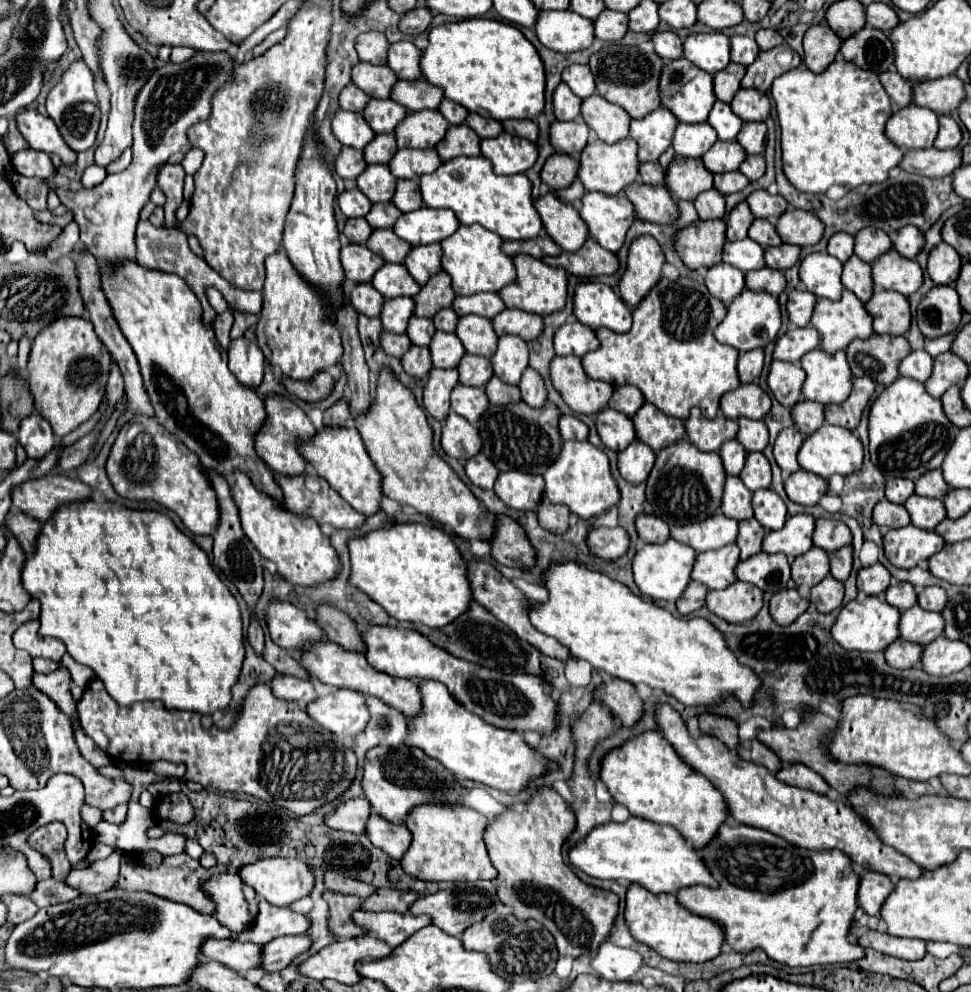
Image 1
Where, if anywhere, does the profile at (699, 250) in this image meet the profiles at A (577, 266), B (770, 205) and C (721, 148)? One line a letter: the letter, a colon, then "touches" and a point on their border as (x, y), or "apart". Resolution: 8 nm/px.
A: apart
B: apart
C: apart

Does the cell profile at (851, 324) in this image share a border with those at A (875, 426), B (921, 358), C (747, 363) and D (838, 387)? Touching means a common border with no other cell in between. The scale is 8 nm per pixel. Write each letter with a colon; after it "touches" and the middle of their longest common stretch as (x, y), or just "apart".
A: apart
B: apart
C: apart
D: touches (830, 352)

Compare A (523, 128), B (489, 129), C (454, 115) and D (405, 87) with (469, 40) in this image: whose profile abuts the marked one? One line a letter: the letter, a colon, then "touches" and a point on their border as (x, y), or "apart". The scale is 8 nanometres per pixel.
A: touches (520, 118)
B: touches (480, 114)
C: touches (458, 103)
D: touches (435, 86)

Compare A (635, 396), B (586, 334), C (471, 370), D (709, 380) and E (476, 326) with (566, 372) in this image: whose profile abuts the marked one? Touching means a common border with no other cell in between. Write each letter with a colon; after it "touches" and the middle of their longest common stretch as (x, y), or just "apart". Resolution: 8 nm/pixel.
A: touches (610, 396)
B: touches (569, 355)
C: apart
D: touches (594, 378)
E: apart

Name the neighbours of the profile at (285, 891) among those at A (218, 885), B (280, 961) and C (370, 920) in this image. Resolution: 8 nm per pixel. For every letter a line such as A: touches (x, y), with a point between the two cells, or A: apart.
A: touches (247, 885)
B: apart
C: apart

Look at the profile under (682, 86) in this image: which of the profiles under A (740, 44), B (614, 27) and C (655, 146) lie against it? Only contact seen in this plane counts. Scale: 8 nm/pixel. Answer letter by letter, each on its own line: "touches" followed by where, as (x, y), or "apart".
A: apart
B: apart
C: touches (672, 113)

